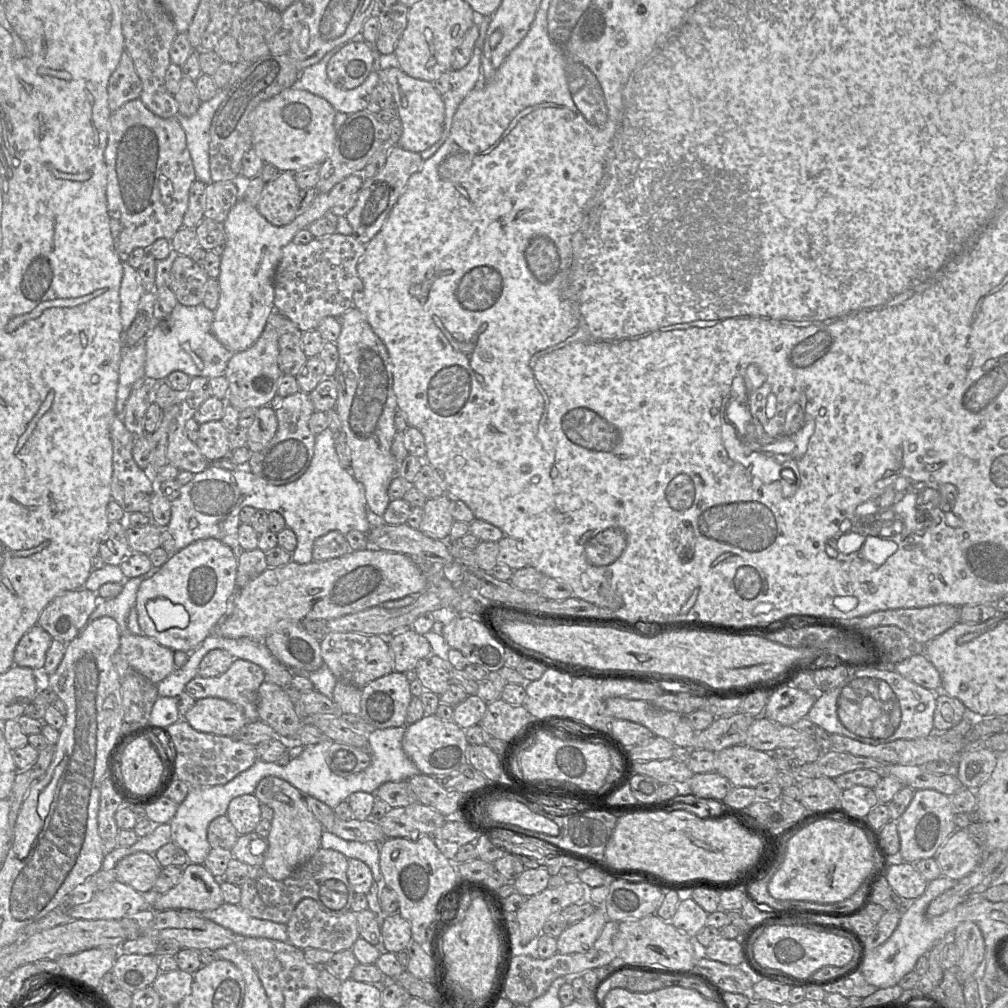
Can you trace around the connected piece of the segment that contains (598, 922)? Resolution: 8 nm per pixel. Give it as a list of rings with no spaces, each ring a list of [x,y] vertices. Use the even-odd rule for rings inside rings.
[[[601,907],[585,919],[568,925],[557,938],[558,952],[572,954],[588,951],[600,936],[608,918]]]

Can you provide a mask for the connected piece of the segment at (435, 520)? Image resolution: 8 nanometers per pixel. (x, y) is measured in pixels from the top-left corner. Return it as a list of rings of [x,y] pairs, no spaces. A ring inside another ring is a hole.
[[[447,494],[428,499],[423,506],[424,516],[419,531],[430,538],[447,541],[454,523],[453,499]]]

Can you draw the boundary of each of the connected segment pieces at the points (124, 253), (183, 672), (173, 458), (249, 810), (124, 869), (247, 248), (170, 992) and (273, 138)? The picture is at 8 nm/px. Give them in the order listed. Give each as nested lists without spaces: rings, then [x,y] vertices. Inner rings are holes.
[[[140,98],[127,102],[111,114],[104,161],[108,223],[114,249],[121,261],[126,262],[136,248],[148,249],[160,238],[171,240],[183,227],[183,218],[189,202],[189,189],[196,180],[185,131],[177,118],[161,118],[155,115]]]
[[[201,644],[189,654],[187,662],[181,668],[175,668],[171,674],[157,684],[158,696],[175,697],[185,692],[186,684],[198,675],[198,667],[204,657]]]
[[[183,410],[172,422],[166,456],[168,462],[179,471],[186,470],[196,474],[205,470],[211,462],[201,454],[195,442],[191,441],[185,432],[184,423],[188,418],[192,418],[192,414]]]
[[[244,794],[230,801],[226,816],[239,835],[254,832],[262,820],[260,804],[254,794]]]
[[[137,852],[122,858],[115,872],[117,880],[143,893],[154,888],[161,868],[154,854]]]
[[[317,193],[305,211],[298,211],[292,222],[275,226],[256,207],[240,198],[223,222],[226,246],[221,254],[218,306],[213,311],[211,333],[231,353],[251,347],[263,333],[274,309],[274,279],[282,257],[282,249],[292,242],[295,234],[329,211],[328,193]]]
[[[182,970],[160,972],[152,986],[163,1002],[178,1005],[190,992],[193,975]]]
[[[300,88],[285,89],[261,102],[251,113],[252,149],[264,163],[274,165],[282,172],[297,172],[304,168],[320,166],[331,154],[337,137],[335,116],[335,109],[324,98]]]

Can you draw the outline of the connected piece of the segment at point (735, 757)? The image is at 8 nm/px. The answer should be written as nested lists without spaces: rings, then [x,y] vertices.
[[[734,745],[715,752],[715,771],[727,778],[734,787],[752,787],[774,780],[778,773],[774,755],[748,747]]]

